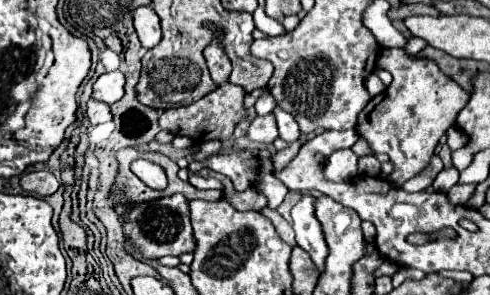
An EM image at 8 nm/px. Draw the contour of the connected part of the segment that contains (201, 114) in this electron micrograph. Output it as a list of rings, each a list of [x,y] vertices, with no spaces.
[[[210,44],[206,50],[204,50],[204,58],[208,64],[214,64],[214,68],[210,66],[210,72],[212,72],[212,80],[216,84],[216,88],[212,92],[208,92],[204,98],[196,100],[194,104],[190,106],[178,106],[178,108],[170,108],[170,110],[162,110],[160,112],[160,128],[162,130],[168,130],[172,132],[174,136],[188,136],[196,142],[208,142],[208,140],[228,140],[232,138],[232,132],[236,128],[238,122],[246,120],[246,108],[244,108],[244,88],[240,86],[234,86],[228,76],[232,72],[232,64],[228,60],[228,56],[224,54],[224,50],[218,46],[218,44]]]

